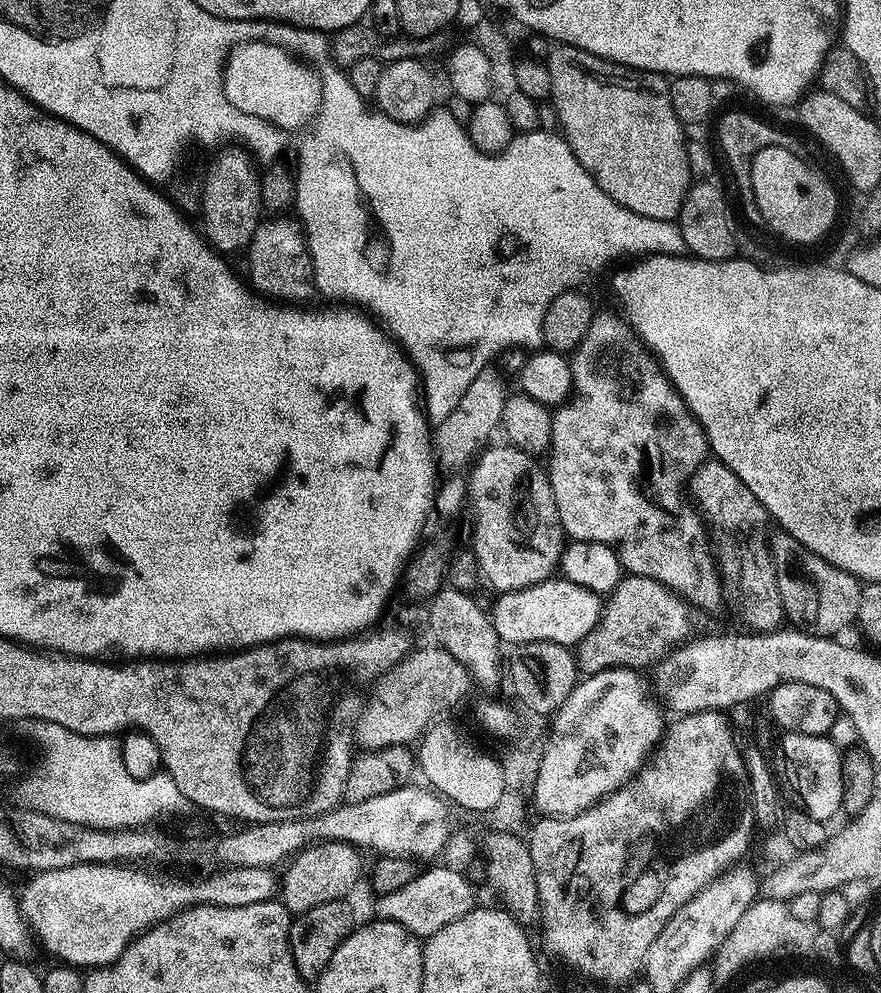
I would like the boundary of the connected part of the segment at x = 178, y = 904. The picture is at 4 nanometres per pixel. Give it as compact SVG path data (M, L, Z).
M79 864L66 866L62 870L37 872L24 889L19 889L20 914L25 925L40 939L40 944L56 956L57 961L70 964L73 968L91 970L112 964L123 954L132 940L143 932L169 920L177 912L193 908L195 904L210 906L254 906L254 902L266 902L278 892L278 876L273 869L262 866L242 868L221 867L220 872L209 876L171 876L168 870L149 870L144 866L122 864Z

